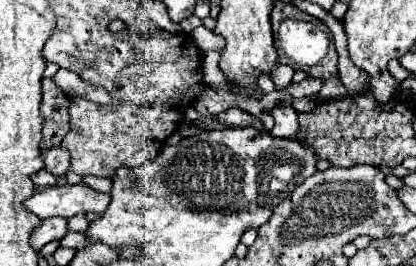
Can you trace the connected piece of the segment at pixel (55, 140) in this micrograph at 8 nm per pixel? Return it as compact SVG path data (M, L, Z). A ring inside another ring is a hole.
M44 78L42 80L42 108L40 108L44 116L42 150L58 146L62 138L70 132L68 104L70 104L68 96L54 86L54 80Z

